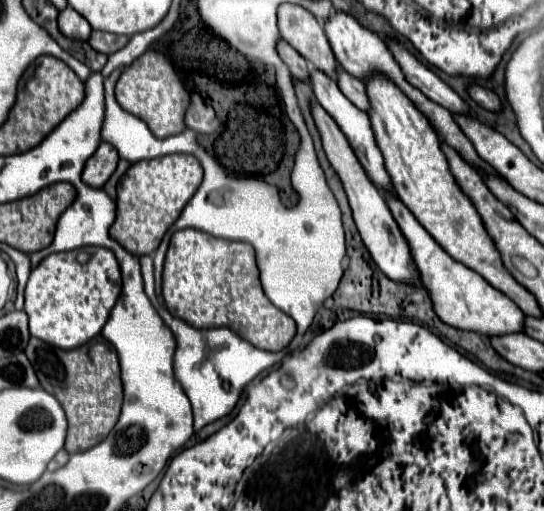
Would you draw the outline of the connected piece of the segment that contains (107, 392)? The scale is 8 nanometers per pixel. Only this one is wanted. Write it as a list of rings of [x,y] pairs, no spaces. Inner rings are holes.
[[[32,337],[26,347],[26,357],[36,371],[40,387],[54,395],[66,413],[68,437],[64,449],[72,455],[98,445],[116,425],[122,405],[120,367],[114,347],[108,341],[96,337],[78,349],[64,351],[56,347],[46,347],[44,341]]]

